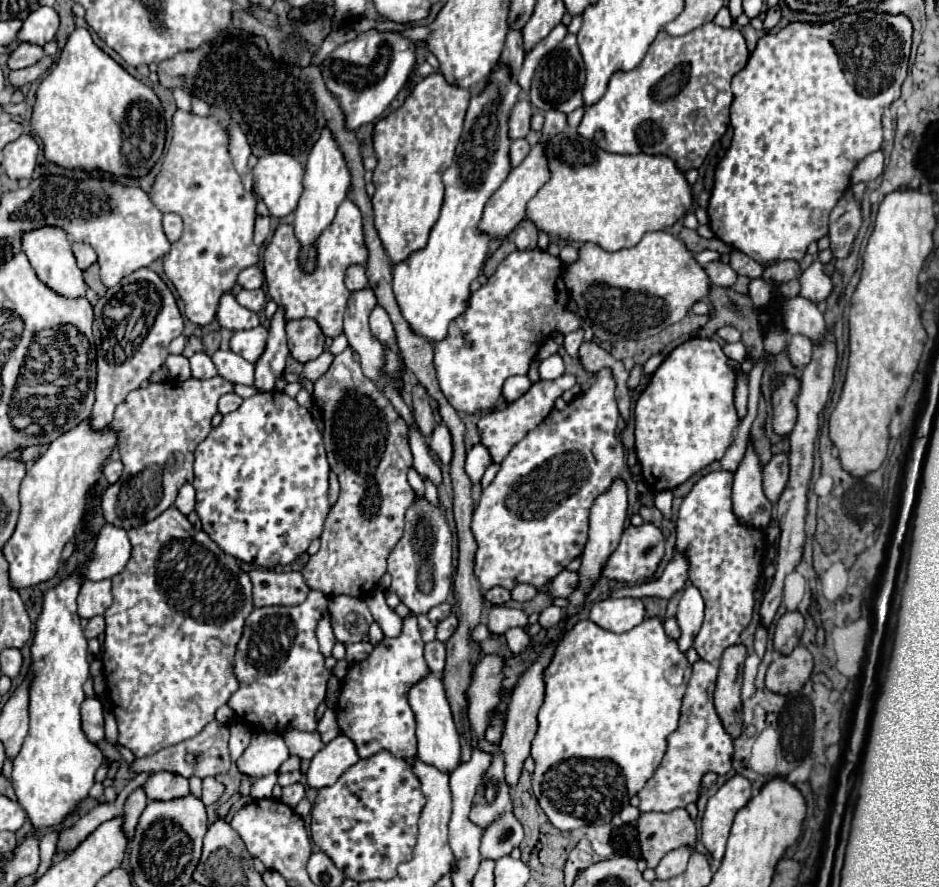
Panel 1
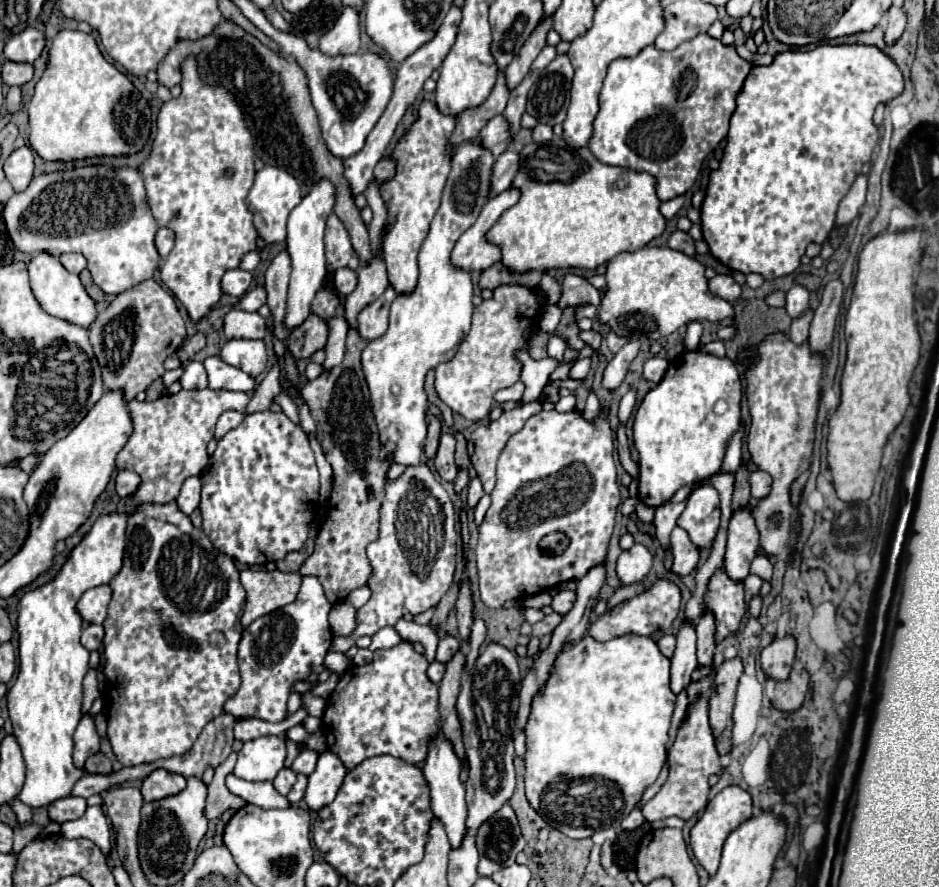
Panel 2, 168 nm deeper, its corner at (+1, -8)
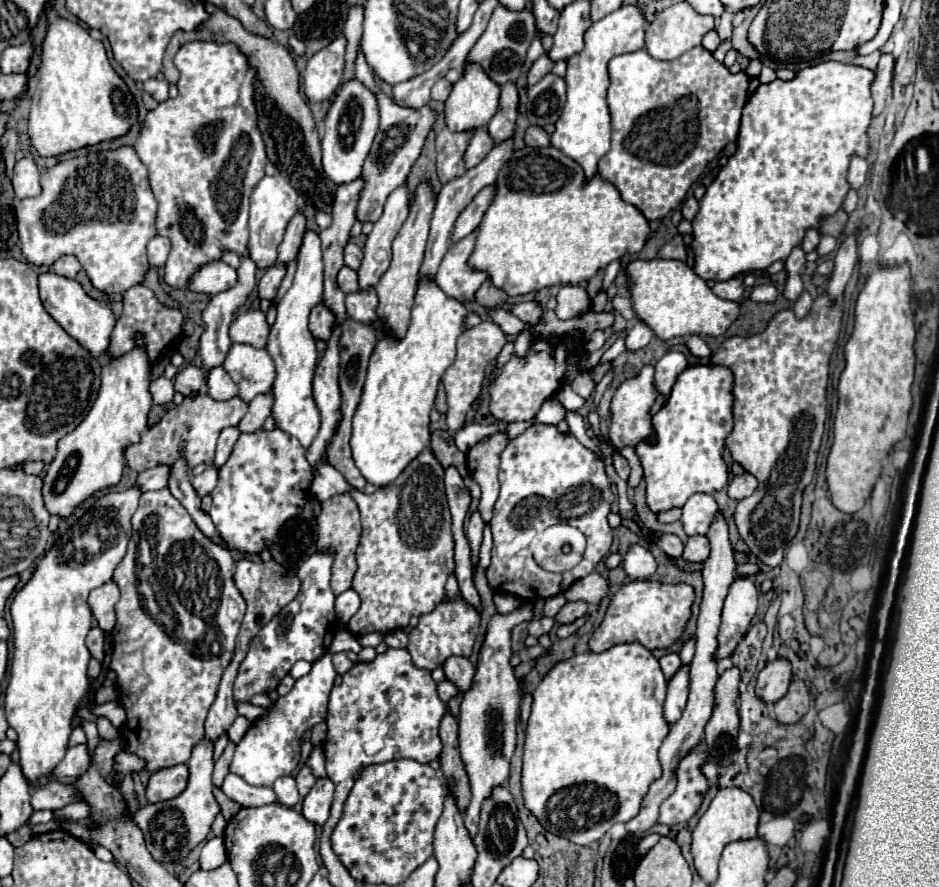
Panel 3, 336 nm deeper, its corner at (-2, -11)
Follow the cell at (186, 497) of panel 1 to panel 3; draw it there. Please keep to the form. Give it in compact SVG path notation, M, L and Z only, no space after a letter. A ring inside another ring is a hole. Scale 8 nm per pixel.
M209 467L201 475L197 475L197 477L191 479L191 485L193 485L193 489L197 491L199 497L209 495L213 491L215 483L217 483L217 469L215 467Z

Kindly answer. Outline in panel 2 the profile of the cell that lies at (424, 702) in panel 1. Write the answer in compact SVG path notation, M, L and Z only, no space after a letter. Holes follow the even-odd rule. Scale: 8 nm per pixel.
M438 734L432 744L430 744L430 752L428 752L428 758L424 760L424 766L422 766L422 772L424 772L424 778L428 780L430 784L430 790L432 790L432 812L434 812L434 818L440 820L444 824L444 830L446 830L446 836L450 840L450 846L452 848L460 848L462 840L464 840L464 832L466 830L466 802L464 802L464 784L460 782L460 760L458 756L454 754L452 750L452 744L442 736Z

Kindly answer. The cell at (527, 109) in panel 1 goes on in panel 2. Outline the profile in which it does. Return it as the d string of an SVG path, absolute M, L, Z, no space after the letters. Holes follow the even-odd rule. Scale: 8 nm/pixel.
M496 116L492 118L476 136L476 140L480 140L480 144L484 144L484 148L488 148L496 158L512 144L512 136L508 132L508 124L504 120L504 116Z

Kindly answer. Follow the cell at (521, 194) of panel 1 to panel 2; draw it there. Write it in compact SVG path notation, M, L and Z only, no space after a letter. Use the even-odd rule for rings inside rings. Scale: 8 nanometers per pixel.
M508 188L506 192L486 202L478 220L458 238L452 250L454 268L460 268L464 272L474 272L474 270L482 272L492 264L500 262L500 248L494 244L488 244L484 236L494 226L494 222L502 216L502 212L518 202L518 198L520 198L520 192L516 188Z

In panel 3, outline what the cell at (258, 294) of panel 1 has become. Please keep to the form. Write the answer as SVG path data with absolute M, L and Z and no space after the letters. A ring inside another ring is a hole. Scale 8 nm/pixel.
M273 265L265 271L265 275L259 279L257 289L259 289L259 299L269 299L273 301L273 297L277 295L277 289L281 285L281 279L285 277L285 267L283 265Z

